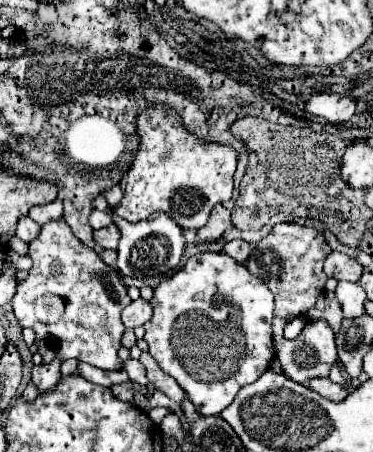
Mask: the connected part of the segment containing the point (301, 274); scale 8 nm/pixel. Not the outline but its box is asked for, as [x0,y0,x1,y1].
[246,223,332,319]

